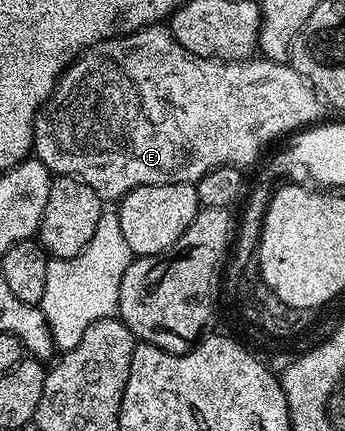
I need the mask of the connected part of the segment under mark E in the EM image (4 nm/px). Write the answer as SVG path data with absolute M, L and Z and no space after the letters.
M162 24L156 26L146 26L143 30L137 30L131 34L121 34L119 38L109 38L103 42L98 42L95 46L89 46L88 49L82 51L69 66L63 70L61 76L58 78L57 84L54 86L54 91L51 92L50 98L41 108L38 109L38 114L34 118L34 149L33 153L36 155L39 162L44 163L48 169L50 169L51 175L61 176L63 178L75 178L80 180L84 184L88 184L88 188L92 188L92 192L96 192L96 196L102 198L103 203L114 204L117 203L123 196L128 192L132 192L136 188L141 186L159 186L160 184L180 184L181 182L189 182L191 184L196 184L200 179L202 179L208 172L212 172L216 168L221 166L237 166L239 168L247 168L258 157L262 154L262 149L265 148L269 142L274 142L277 138L282 138L285 136L293 135L295 132L302 130L305 127L311 127L315 125L323 116L322 106L324 107L323 99L320 97L317 90L310 85L309 82L304 80L304 76L300 76L300 72L296 72L294 67L289 64L283 64L280 62L271 62L268 58L263 58L261 56L255 56L244 62L221 62L219 58L197 58L194 54L189 54L187 50L181 46L176 39L172 36L172 32Z

